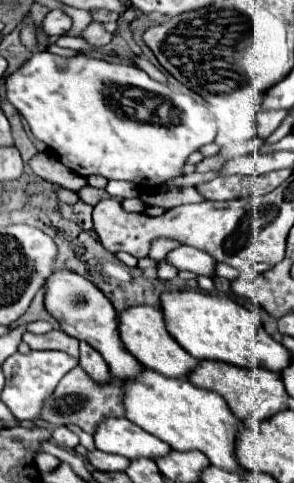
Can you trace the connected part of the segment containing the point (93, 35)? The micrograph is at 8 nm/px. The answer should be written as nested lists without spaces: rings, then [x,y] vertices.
[[[92,21],[84,31],[82,31],[82,39],[86,39],[90,45],[96,45],[96,47],[104,47],[112,41],[112,33],[108,33],[102,23],[96,23]]]

